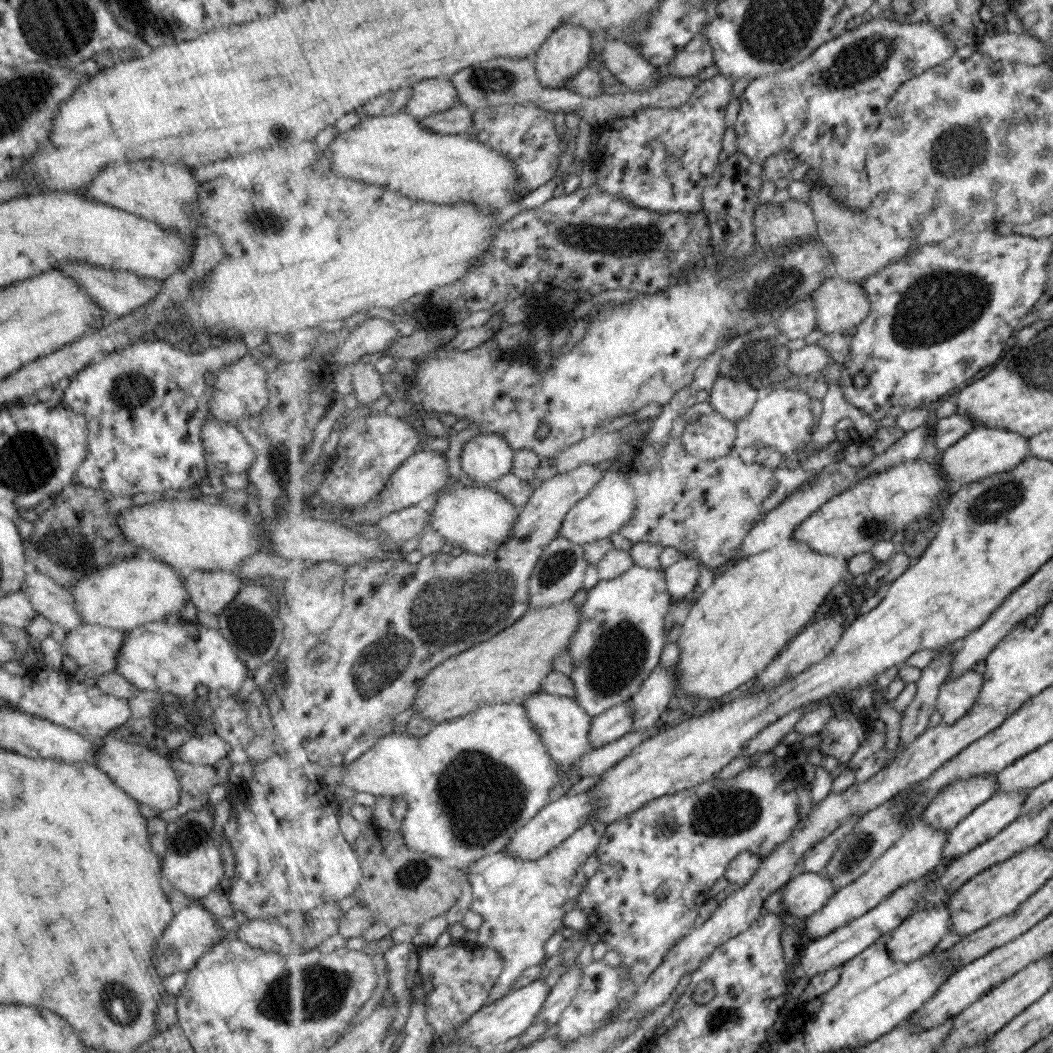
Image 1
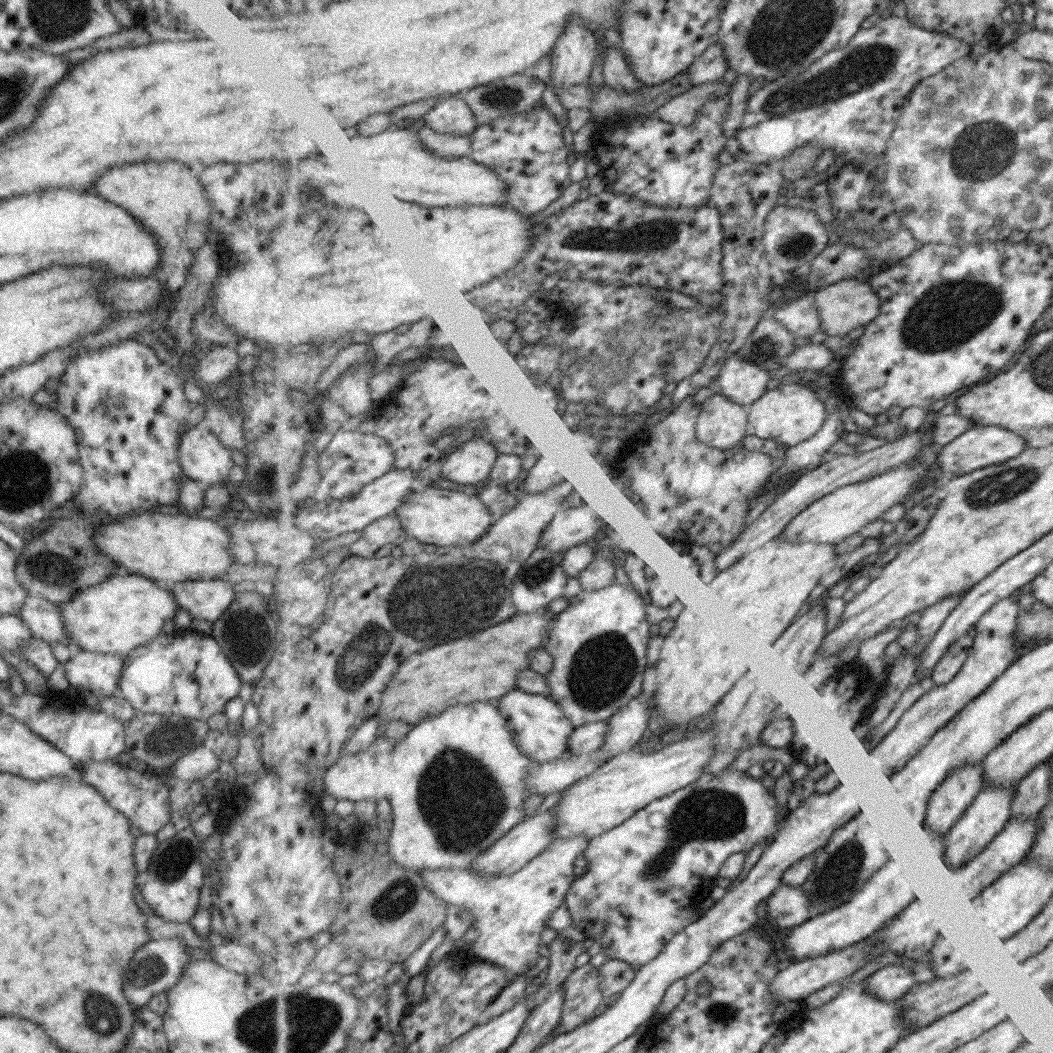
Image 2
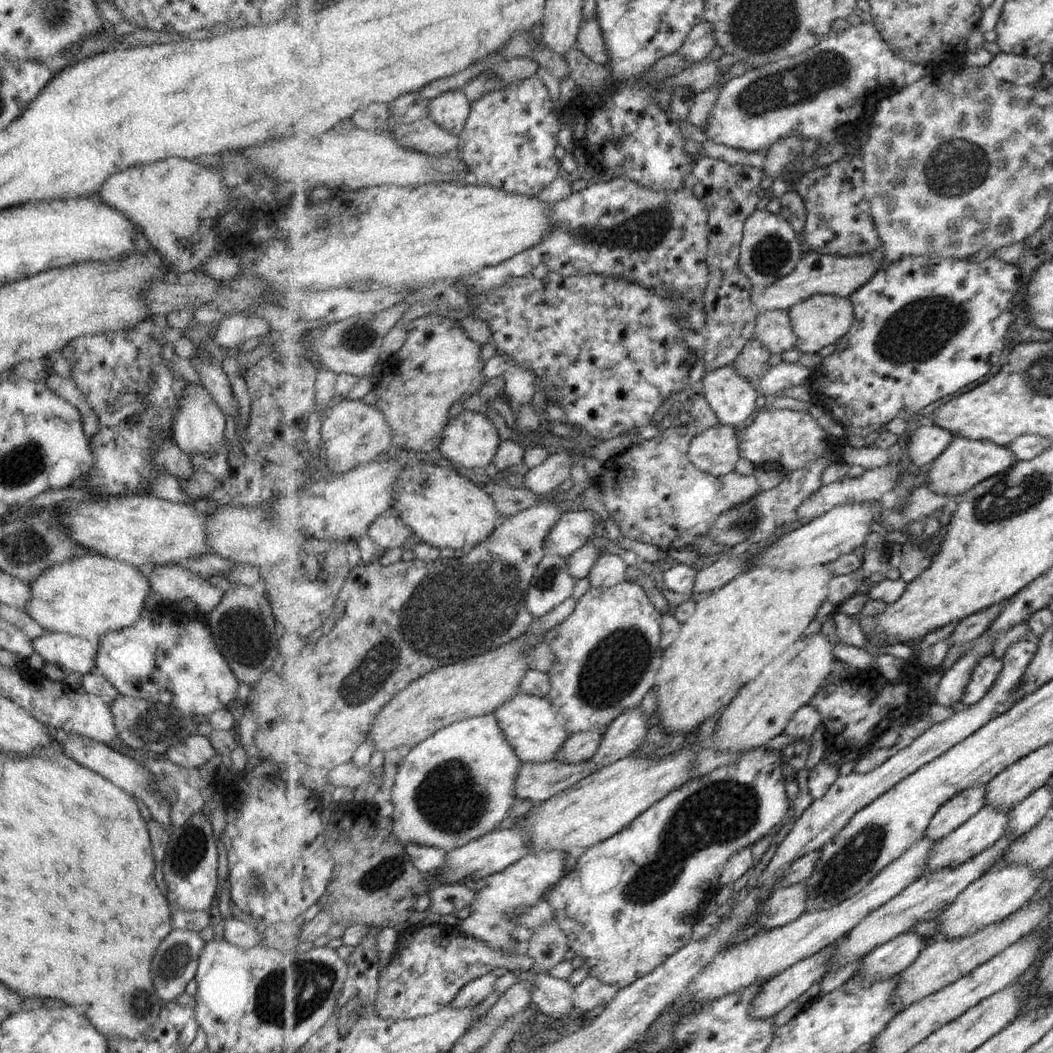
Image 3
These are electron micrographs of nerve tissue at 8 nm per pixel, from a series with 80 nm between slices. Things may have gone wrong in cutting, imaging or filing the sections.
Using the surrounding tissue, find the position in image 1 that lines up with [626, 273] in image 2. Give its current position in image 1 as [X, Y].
[616, 275]

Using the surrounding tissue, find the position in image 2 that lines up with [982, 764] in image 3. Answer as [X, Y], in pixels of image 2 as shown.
[963, 753]

